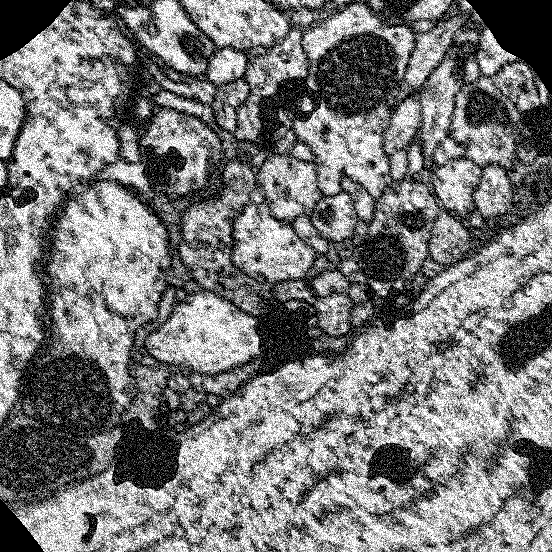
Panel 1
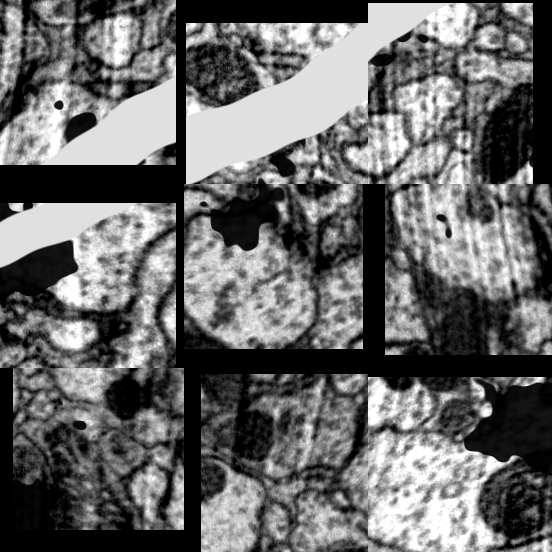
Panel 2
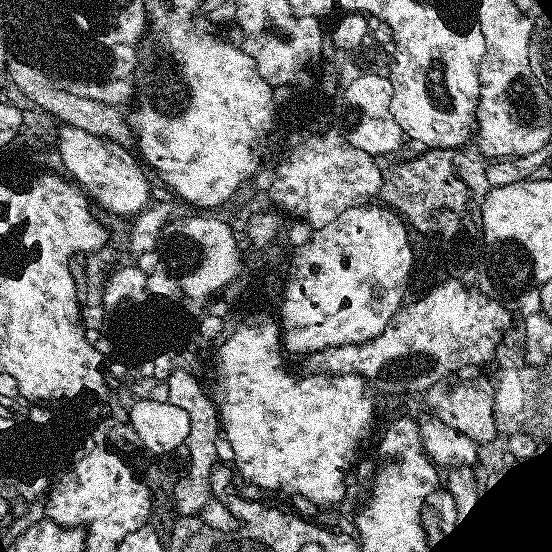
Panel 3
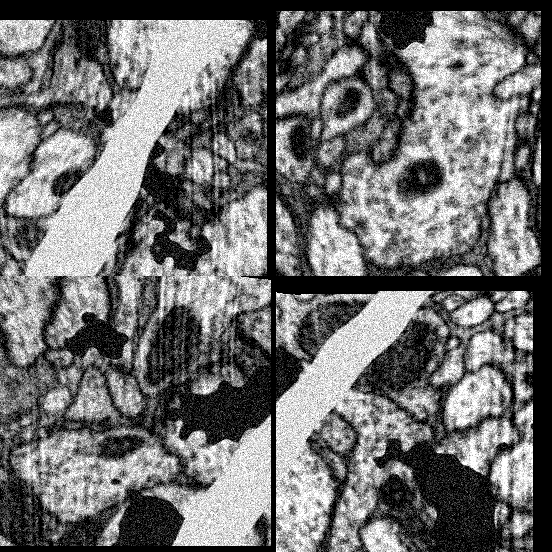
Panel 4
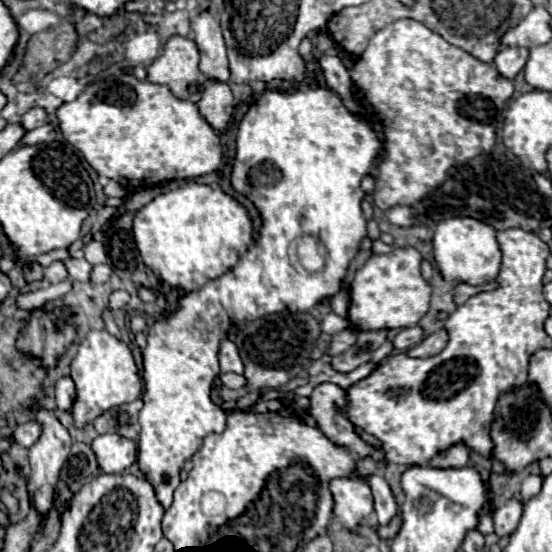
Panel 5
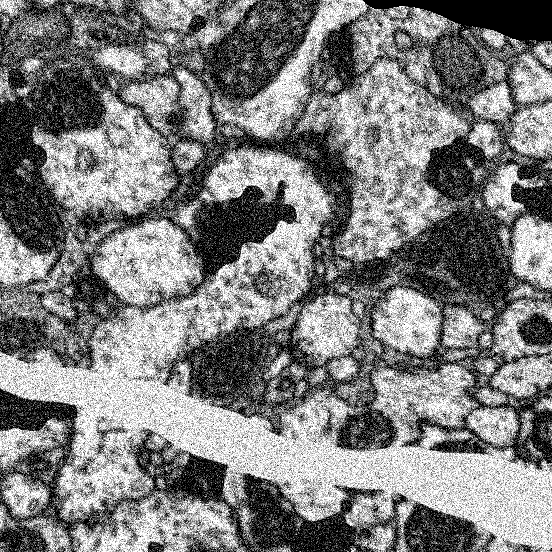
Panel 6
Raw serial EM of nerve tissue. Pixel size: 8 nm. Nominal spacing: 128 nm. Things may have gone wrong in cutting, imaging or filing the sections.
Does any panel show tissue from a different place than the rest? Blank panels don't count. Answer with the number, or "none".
1

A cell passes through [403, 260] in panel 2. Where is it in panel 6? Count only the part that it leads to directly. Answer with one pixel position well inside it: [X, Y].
[156, 442]

